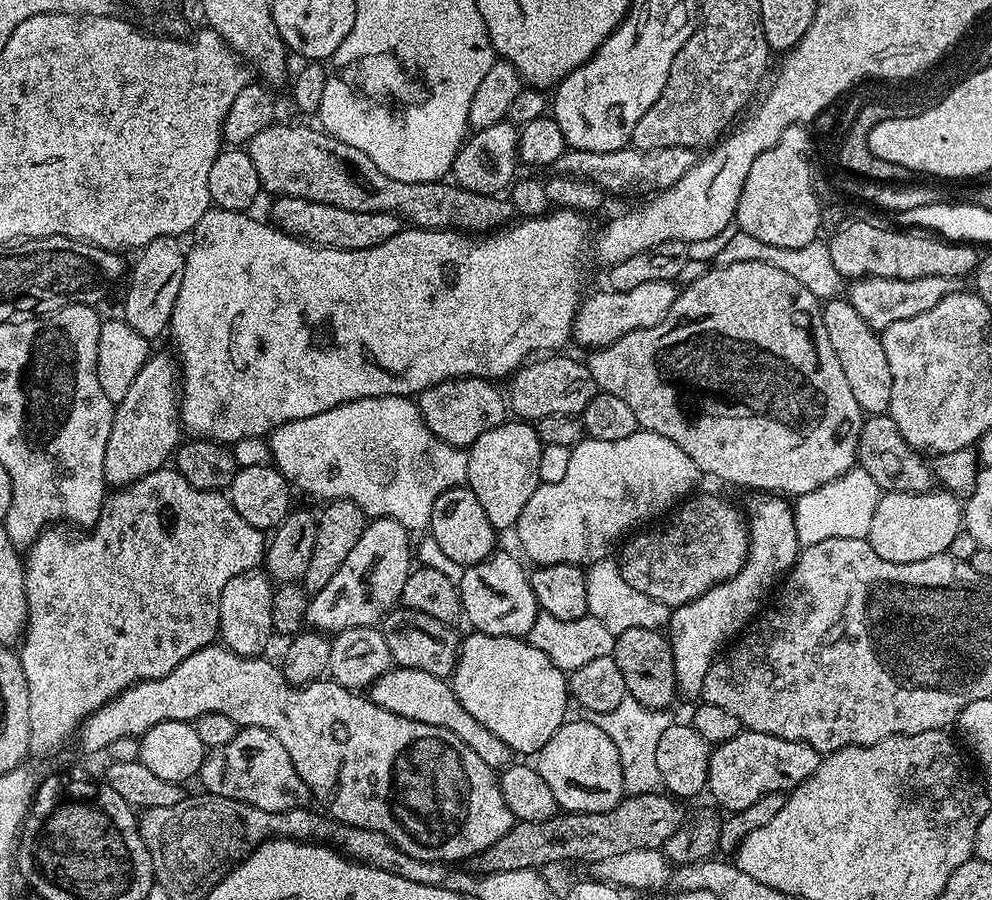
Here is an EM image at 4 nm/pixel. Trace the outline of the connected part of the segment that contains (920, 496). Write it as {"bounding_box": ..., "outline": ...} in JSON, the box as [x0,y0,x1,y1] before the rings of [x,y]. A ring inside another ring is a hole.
{"bounding_box":[866,491,963,562],"outline":[[[948,491],[884,492],[874,506],[866,539],[874,554],[886,562],[922,562],[922,558],[945,555],[963,523],[961,501]]]}

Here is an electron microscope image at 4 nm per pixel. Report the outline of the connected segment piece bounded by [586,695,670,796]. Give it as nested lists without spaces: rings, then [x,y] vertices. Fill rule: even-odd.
[[[630,695],[614,710],[606,710],[606,714],[587,713],[586,719],[598,726],[598,730],[606,730],[606,734],[610,734],[610,742],[618,746],[618,758],[622,758],[622,782],[628,796],[655,792],[661,787],[658,774],[658,738],[662,738],[662,730],[668,728],[668,714],[659,708],[642,706],[642,702]]]

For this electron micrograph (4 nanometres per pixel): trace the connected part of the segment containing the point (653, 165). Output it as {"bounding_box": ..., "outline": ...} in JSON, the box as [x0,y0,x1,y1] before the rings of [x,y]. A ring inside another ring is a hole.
{"bounding_box":[554,146,698,193],"outline":[[[635,146],[610,150],[609,152],[591,152],[590,150],[578,150],[569,148],[558,158],[554,165],[557,173],[566,176],[576,176],[580,180],[589,180],[604,189],[605,193],[632,192],[635,188],[644,190],[659,190],[669,188],[690,170],[698,159],[698,152],[695,148],[674,146],[662,150],[650,150],[644,152]]]}

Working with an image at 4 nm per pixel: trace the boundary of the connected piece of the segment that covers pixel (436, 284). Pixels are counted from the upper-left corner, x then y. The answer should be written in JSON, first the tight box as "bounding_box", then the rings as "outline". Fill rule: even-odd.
{"bounding_box":[170,207,589,446],"outline":[[[213,207],[201,220],[196,223],[194,237],[196,236],[196,245],[187,249],[184,258],[184,277],[182,278],[182,290],[178,290],[178,302],[174,302],[172,311],[172,323],[170,325],[170,336],[176,339],[176,348],[180,351],[178,355],[178,376],[182,381],[182,387],[179,389],[180,397],[180,423],[185,433],[201,440],[216,440],[219,444],[229,446],[237,444],[242,438],[261,438],[267,437],[276,431],[286,422],[294,422],[298,418],[314,418],[314,414],[322,414],[326,410],[334,410],[334,406],[342,406],[346,402],[355,400],[365,400],[371,396],[406,396],[409,398],[419,397],[430,386],[441,384],[447,380],[461,380],[467,376],[473,376],[479,380],[491,380],[500,382],[500,379],[511,377],[513,372],[525,367],[537,354],[556,354],[561,351],[560,348],[567,340],[573,339],[572,327],[576,321],[576,311],[580,309],[582,295],[580,296],[580,287],[584,284],[584,247],[588,244],[588,220],[589,217],[583,212],[557,208],[549,210],[542,216],[529,216],[521,219],[521,224],[517,222],[509,223],[507,226],[501,226],[487,234],[465,234],[459,230],[449,230],[447,228],[413,228],[405,227],[394,238],[382,242],[378,246],[370,246],[362,250],[346,250],[345,248],[322,248],[318,244],[309,244],[308,241],[300,239],[298,236],[290,236],[287,232],[281,232],[279,228],[271,223],[263,224],[260,220],[255,220],[252,214],[248,212],[235,212],[225,208]]]}

